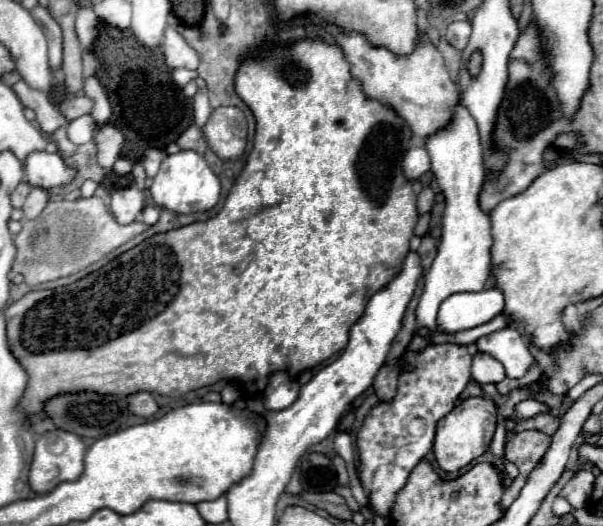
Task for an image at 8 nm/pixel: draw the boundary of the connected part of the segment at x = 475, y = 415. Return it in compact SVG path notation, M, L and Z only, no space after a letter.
M479 395L479 397L467 397L459 401L457 407L437 425L433 453L435 453L439 467L449 473L455 473L461 467L469 465L481 453L485 453L493 439L495 425L497 425L497 405L491 399Z

